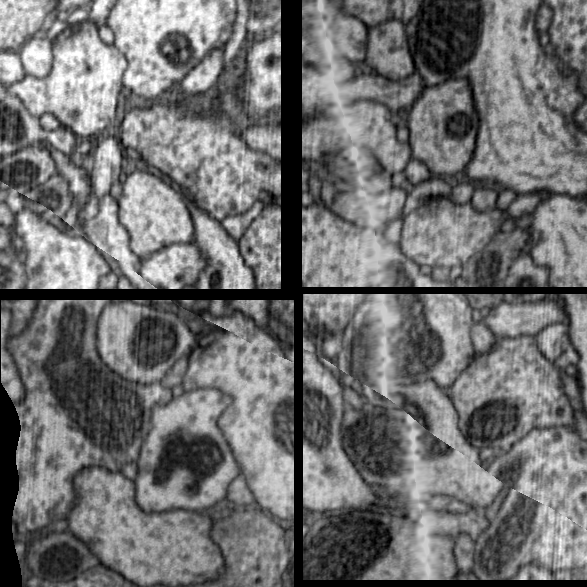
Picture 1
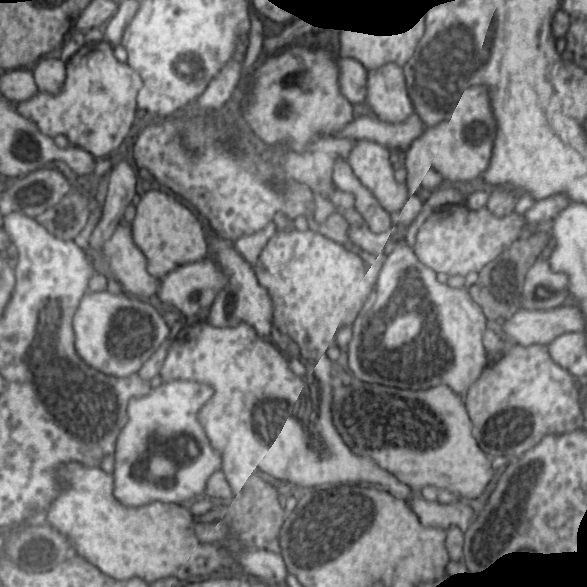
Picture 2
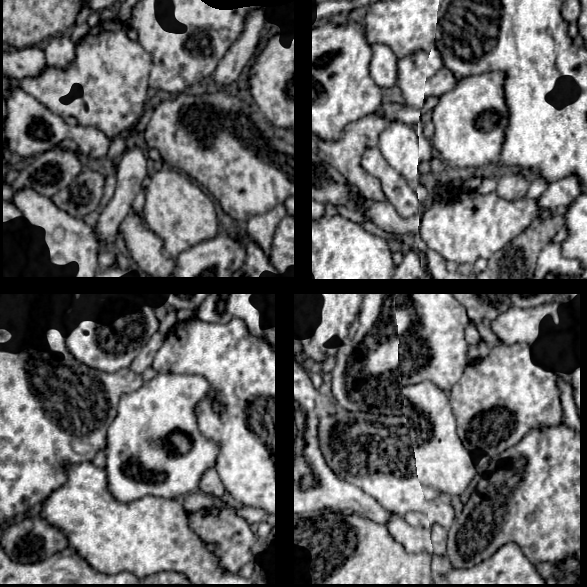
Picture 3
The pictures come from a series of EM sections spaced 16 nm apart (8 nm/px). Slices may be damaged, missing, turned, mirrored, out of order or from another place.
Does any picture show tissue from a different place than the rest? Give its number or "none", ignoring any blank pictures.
none

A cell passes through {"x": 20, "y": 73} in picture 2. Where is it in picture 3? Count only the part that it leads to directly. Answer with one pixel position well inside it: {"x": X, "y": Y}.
{"x": 28, "y": 63}

